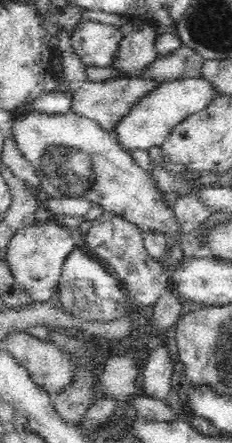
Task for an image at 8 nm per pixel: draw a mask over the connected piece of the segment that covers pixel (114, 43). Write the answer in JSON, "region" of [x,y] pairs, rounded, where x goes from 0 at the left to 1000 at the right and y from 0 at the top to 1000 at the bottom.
{"region":[[[353,43],[306,79],[310,106],[375,156],[487,149],[539,74],[522,59]]]}

